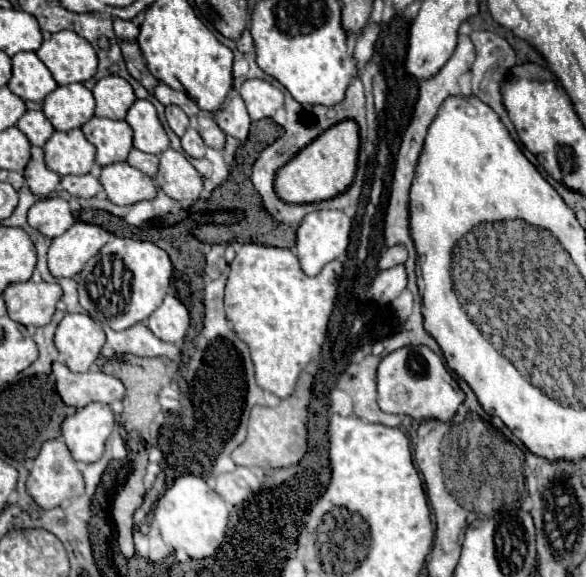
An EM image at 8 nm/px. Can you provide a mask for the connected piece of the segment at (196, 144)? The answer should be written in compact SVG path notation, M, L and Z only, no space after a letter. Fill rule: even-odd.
M187 128L187 132L181 136L181 146L191 158L205 158L205 144L195 128Z

